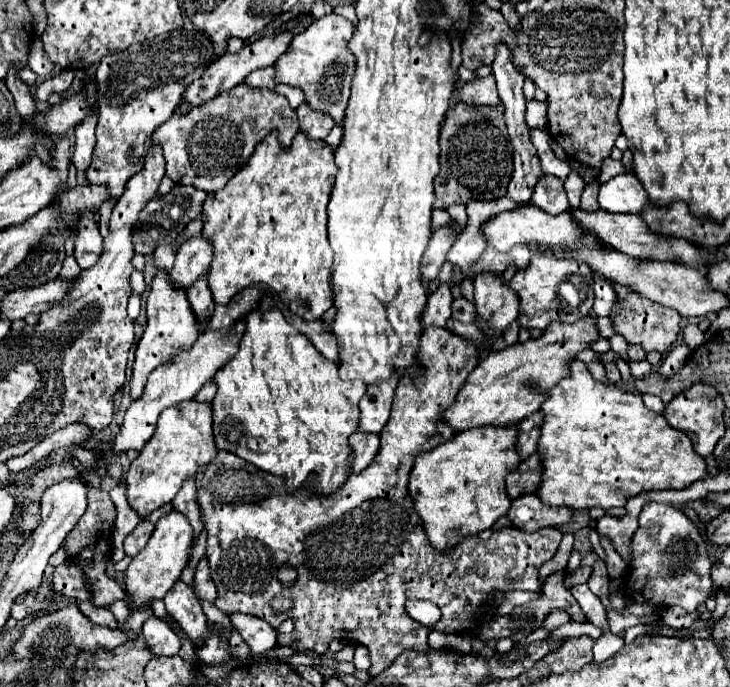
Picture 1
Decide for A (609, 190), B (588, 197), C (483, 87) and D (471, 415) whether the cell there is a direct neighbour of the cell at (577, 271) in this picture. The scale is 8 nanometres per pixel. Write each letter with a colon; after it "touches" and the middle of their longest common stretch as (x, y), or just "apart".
A: apart
B: apart
C: apart
D: touches (565, 322)

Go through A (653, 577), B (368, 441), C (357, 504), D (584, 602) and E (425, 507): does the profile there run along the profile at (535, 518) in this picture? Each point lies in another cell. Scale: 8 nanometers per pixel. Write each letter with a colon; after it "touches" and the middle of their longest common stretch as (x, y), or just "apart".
A: apart
B: apart
C: touches (536, 531)
D: apart
E: touches (509, 508)

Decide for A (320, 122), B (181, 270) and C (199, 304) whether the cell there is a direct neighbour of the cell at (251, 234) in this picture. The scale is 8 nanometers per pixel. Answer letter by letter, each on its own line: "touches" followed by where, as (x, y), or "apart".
A: touches (309, 138)
B: touches (212, 249)
C: touches (209, 289)

